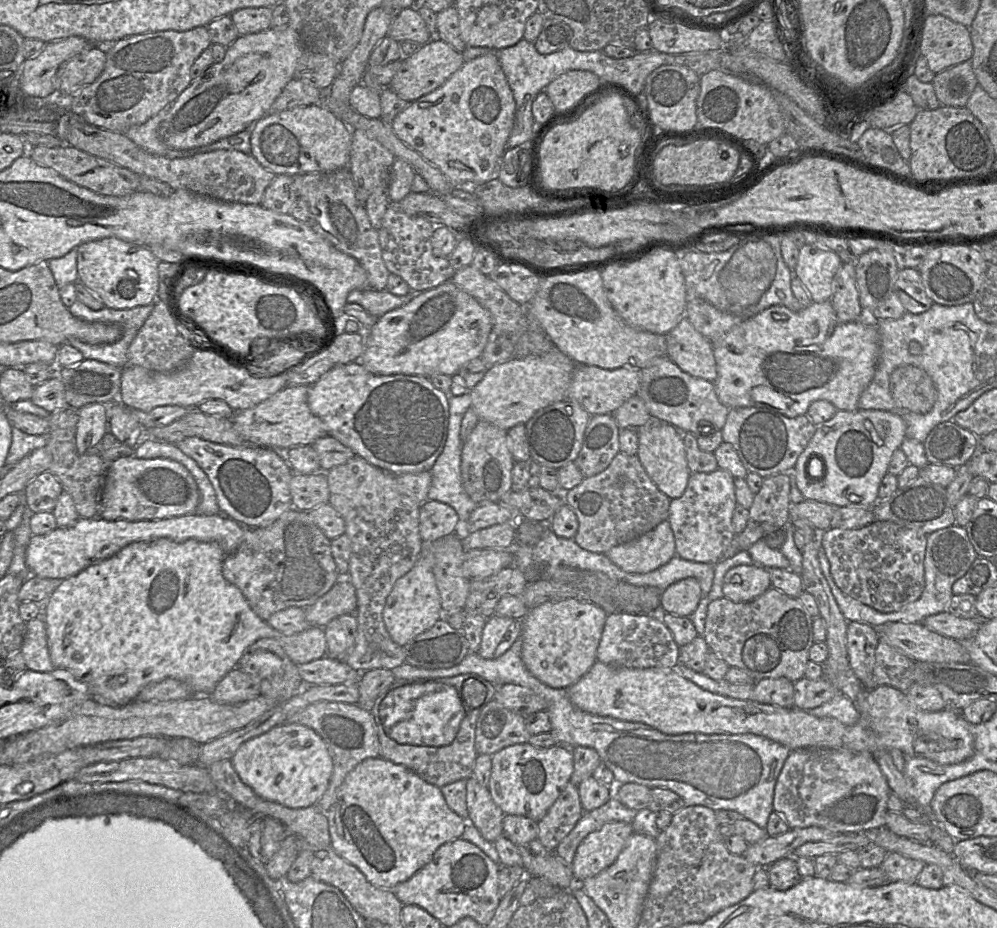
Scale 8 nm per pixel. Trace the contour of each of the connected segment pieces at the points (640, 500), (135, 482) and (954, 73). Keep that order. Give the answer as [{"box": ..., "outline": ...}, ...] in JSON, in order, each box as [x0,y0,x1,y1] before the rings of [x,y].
[{"box":[562,452,670,554],"outline":[[[619,452],[610,465],[599,474],[584,478],[576,487],[562,492],[564,503],[574,511],[578,519],[578,530],[574,541],[584,550],[605,554],[612,547],[631,541],[654,529],[668,519],[670,501],[650,479],[637,455]]]},{"box":[99,457,199,521],"outline":[[[121,457],[108,465],[99,517],[107,521],[159,520],[194,513],[199,501],[194,477],[179,462],[167,458]]]},{"box":[931,59,978,107],"outline":[[[969,59],[936,73],[931,83],[941,105],[966,107],[978,81]]]}]

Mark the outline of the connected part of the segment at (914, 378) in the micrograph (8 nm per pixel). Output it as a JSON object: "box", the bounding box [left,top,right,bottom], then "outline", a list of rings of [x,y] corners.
{"box":[890,365,937,414],"outline":[[[902,365],[892,372],[890,391],[900,409],[918,414],[929,412],[937,400],[932,379],[923,369],[914,365]]]}

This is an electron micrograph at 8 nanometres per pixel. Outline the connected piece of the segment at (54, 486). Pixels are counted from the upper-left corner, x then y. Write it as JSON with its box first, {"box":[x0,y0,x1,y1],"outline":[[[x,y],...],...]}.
{"box":[24,471,63,513],"outline":[[[49,471],[35,477],[24,489],[26,504],[33,513],[52,512],[63,487]]]}

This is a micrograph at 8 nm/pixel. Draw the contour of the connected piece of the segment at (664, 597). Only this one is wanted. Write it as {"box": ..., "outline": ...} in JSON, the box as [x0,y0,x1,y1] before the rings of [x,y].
{"box":[660,578,702,617],"outline":[[[695,578],[680,580],[662,591],[660,609],[679,617],[690,617],[696,610],[702,592],[700,583]]]}

